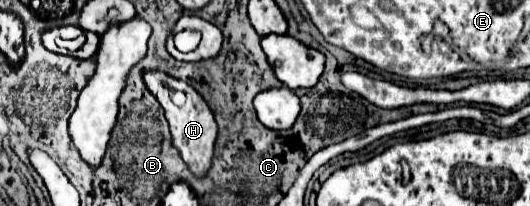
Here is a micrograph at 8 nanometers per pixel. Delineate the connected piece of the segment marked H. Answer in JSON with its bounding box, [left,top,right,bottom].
[143,70,217,176]

